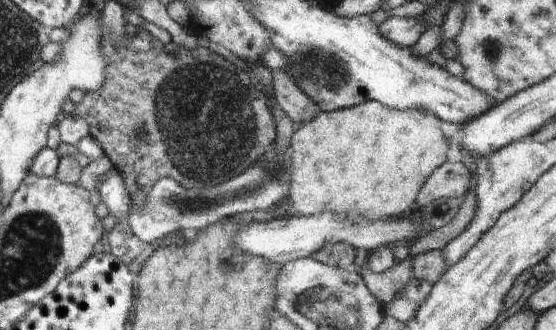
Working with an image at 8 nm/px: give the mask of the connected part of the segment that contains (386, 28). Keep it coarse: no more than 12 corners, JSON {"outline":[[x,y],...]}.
{"outline":[[393,16],[379,24],[392,42],[412,47],[430,28],[423,16]]}

